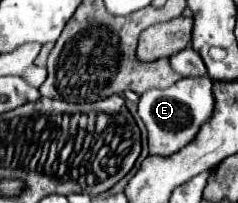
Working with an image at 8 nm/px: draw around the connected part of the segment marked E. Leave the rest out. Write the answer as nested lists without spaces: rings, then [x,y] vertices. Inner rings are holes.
[[[210,77],[180,79],[166,89],[146,91],[138,101],[138,115],[148,129],[150,155],[170,155],[188,145],[198,133],[202,121],[210,119],[212,107],[214,107],[214,97],[212,97]]]

